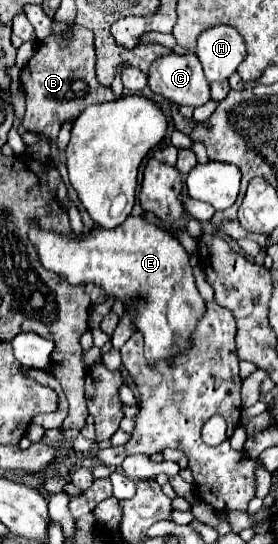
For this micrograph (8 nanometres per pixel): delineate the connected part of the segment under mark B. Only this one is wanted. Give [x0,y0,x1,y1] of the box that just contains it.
[20,26,114,140]

